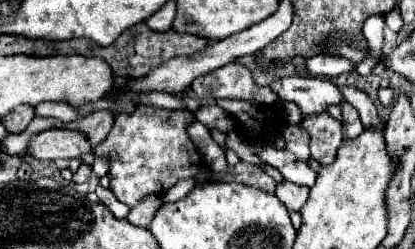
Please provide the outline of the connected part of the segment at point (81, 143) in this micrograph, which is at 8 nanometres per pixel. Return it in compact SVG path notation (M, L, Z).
M53 127L29 141L29 151L37 159L81 159L83 153L91 153L93 147L87 143L87 135L77 129Z

